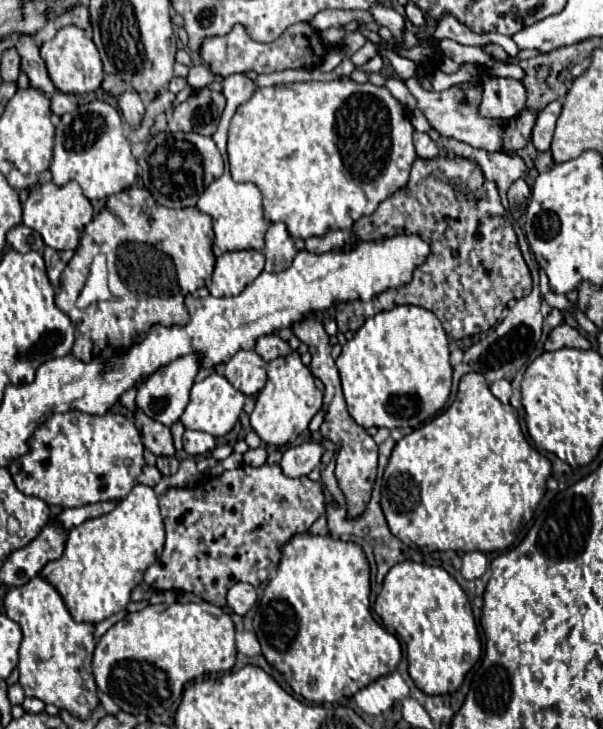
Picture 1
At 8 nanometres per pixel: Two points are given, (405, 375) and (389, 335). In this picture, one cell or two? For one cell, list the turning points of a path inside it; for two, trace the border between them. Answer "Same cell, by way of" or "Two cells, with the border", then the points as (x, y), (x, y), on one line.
Same cell, by way of (399, 370)

